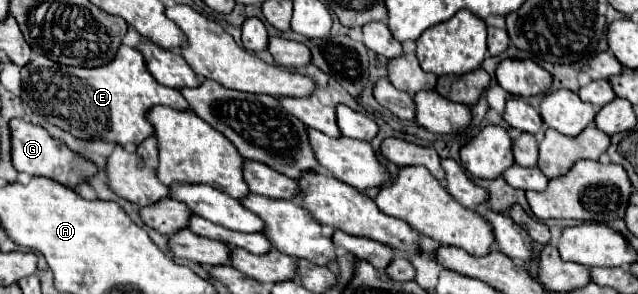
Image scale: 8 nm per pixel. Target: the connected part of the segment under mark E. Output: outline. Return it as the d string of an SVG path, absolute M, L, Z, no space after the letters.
M119 45L117 55L103 67L67 67L43 55L37 55L21 69L21 99L35 115L71 133L79 139L101 139L117 145L139 145L153 135L153 127L145 119L145 111L153 105L167 105L173 109L189 109L187 101L177 89L163 87L147 71L143 55Z

